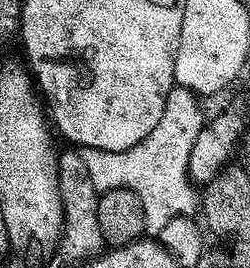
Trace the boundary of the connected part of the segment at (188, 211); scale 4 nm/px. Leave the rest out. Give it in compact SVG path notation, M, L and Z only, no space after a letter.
M174 85L166 97L158 125L154 125L150 137L138 141L138 145L125 151L79 148L82 161L86 161L86 173L90 173L97 192L125 187L142 201L144 229L149 236L159 236L169 221L195 216L201 206L197 184L188 175L190 149L194 149L194 141L198 141L198 133L202 133L206 122L200 103L201 100L185 87Z

